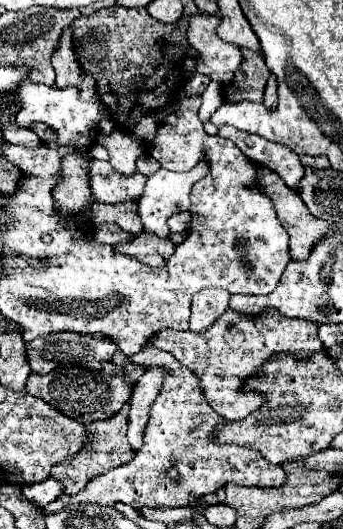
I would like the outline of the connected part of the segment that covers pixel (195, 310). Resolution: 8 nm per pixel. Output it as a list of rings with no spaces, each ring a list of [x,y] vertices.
[[[201,289],[191,301],[191,331],[205,331],[229,307],[229,293],[225,289]]]

